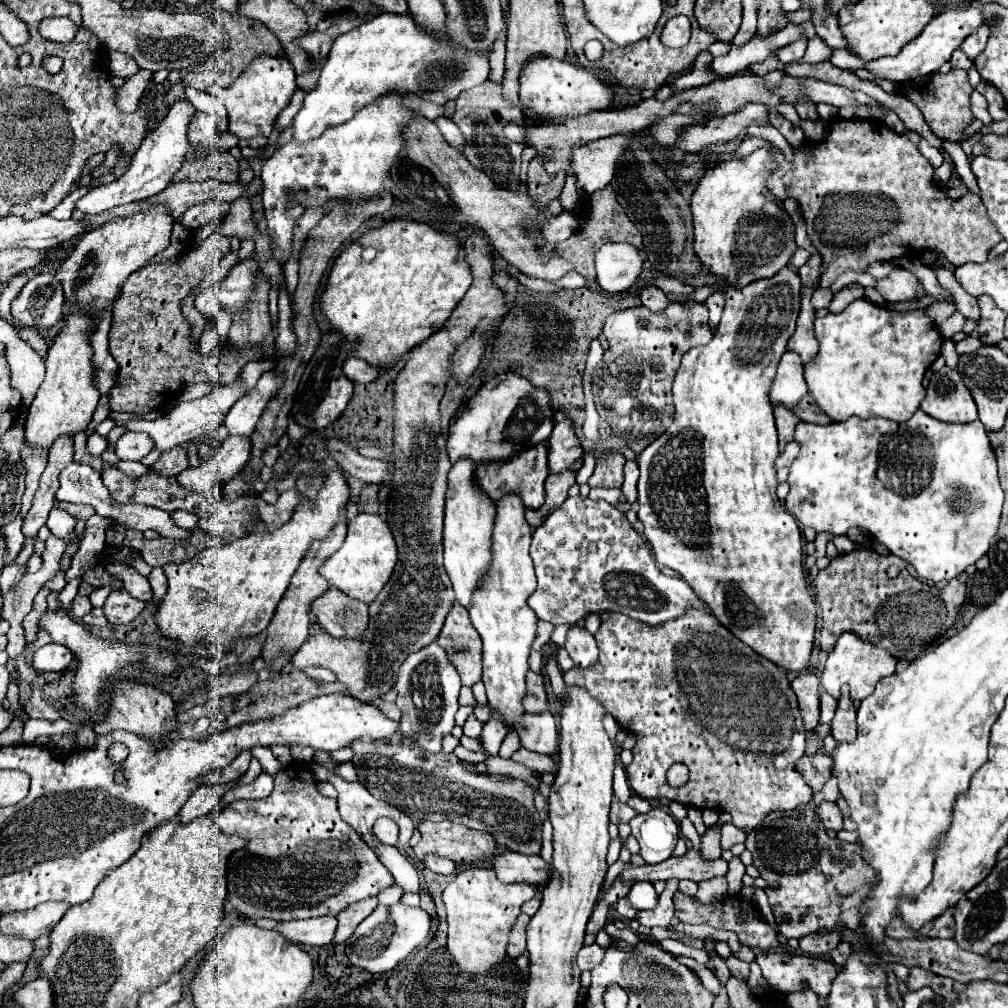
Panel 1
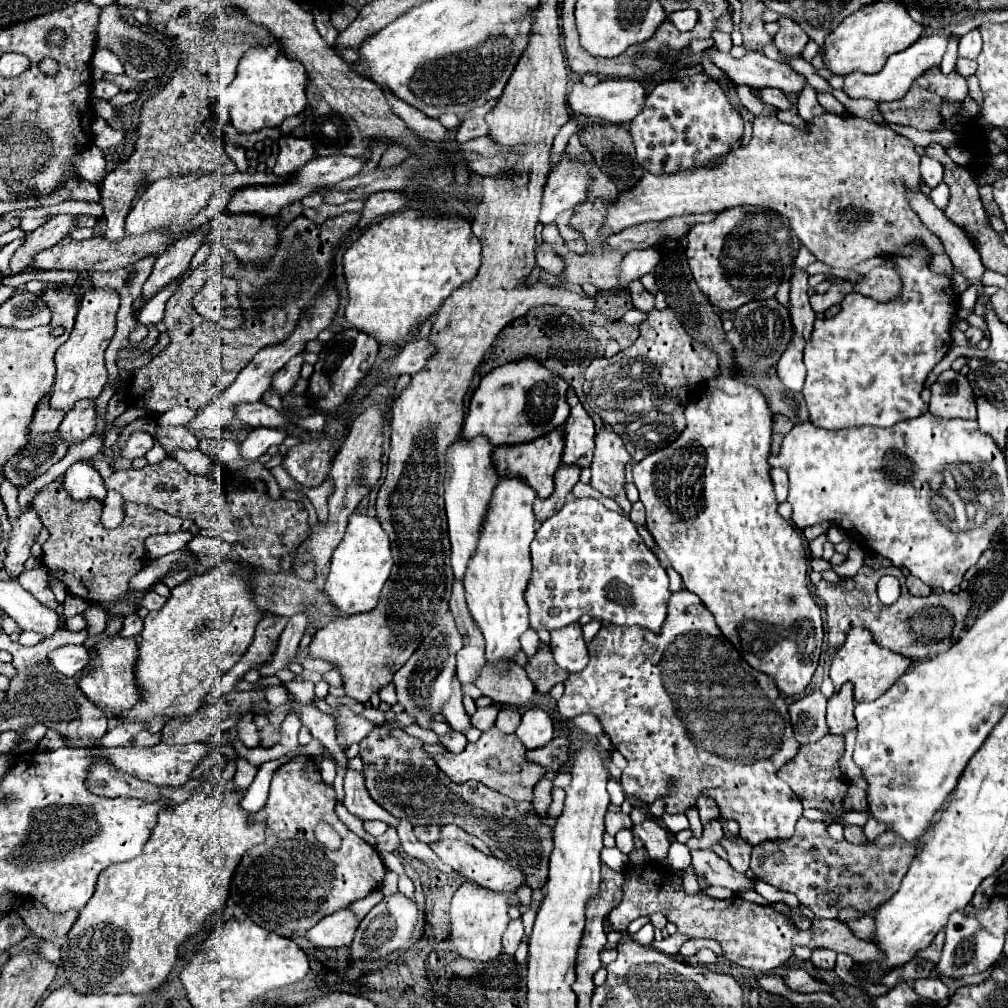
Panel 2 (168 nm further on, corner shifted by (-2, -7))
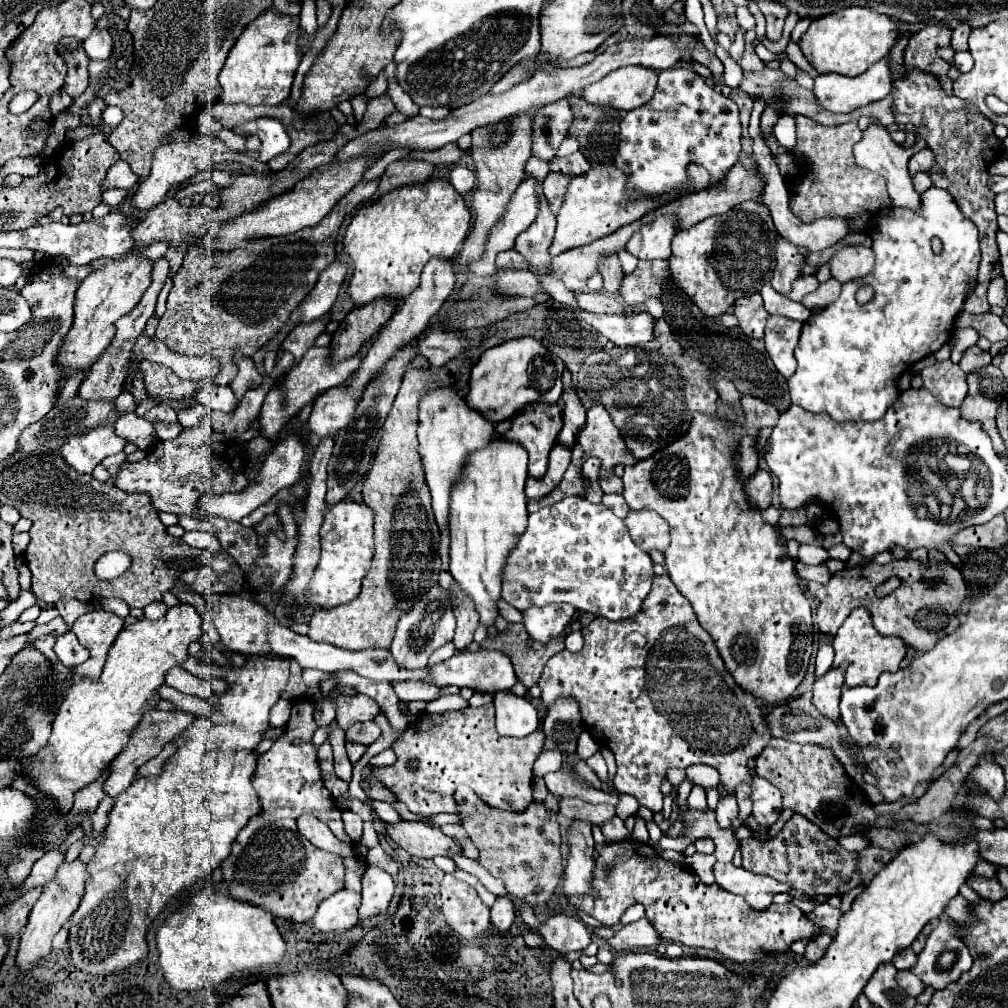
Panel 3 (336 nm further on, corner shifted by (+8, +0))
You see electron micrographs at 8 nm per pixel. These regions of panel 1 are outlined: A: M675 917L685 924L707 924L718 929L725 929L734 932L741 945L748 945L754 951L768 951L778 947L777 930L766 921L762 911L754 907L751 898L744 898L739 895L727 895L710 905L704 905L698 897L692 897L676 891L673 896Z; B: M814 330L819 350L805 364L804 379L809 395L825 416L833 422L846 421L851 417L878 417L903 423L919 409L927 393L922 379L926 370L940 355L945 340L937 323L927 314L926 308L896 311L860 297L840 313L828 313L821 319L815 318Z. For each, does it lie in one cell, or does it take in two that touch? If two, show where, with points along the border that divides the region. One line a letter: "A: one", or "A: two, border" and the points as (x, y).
A: one
B: one

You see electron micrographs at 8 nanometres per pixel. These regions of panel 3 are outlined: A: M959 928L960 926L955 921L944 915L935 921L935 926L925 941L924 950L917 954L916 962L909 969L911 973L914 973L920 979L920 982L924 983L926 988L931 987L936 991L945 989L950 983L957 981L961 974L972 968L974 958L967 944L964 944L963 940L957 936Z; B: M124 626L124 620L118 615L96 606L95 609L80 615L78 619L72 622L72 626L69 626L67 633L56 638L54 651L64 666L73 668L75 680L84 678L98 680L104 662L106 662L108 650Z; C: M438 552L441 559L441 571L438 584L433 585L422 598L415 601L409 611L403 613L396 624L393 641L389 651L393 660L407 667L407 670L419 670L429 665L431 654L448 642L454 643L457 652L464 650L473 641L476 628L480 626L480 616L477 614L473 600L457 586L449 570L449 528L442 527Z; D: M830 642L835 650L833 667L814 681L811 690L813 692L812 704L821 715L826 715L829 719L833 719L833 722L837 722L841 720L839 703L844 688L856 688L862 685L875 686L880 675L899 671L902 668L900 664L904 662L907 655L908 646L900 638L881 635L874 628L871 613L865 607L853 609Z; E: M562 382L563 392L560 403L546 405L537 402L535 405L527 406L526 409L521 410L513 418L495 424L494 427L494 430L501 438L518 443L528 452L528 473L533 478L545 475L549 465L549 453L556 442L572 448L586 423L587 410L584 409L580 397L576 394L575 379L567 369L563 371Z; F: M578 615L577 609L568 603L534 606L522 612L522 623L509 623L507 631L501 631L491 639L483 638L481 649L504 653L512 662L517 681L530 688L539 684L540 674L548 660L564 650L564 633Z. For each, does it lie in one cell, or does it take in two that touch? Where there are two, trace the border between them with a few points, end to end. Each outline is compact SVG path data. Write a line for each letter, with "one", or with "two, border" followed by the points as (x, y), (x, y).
A: one
B: two, border (69, 629), (89, 652), (89, 657), (73, 668)
C: two, border (438, 584), (445, 588), (450, 595), (455, 623), (452, 641)
D: two, border (833, 667), (844, 666), (844, 687)
E: two, border (560, 403), (562, 407), (562, 425), (556, 438), (557, 441)
F: two, border (522, 622), (526, 633), (538, 642), (545, 643), (552, 638), (563, 635)

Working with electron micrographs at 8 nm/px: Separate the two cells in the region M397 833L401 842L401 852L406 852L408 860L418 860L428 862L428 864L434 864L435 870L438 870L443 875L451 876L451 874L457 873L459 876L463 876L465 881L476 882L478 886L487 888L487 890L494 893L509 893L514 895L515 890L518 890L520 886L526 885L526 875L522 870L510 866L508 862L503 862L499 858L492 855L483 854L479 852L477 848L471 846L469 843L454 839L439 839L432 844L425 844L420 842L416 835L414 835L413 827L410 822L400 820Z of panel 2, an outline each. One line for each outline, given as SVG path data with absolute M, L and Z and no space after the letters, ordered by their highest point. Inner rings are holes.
M400 820L397 833L401 842L401 852L406 852L408 860L418 860L428 862L428 864L434 864L435 870L438 870L443 875L451 876L455 871L449 867L443 860L431 850L429 844L420 842L416 835L414 835L413 827L410 822Z
M439 839L437 842L432 842L429 846L455 873L463 876L465 881L476 882L478 886L487 888L487 890L494 893L509 893L514 895L515 890L518 890L520 886L526 885L526 875L523 874L522 870L514 868L508 862L503 862L503 860L492 855L479 852L477 848L467 842L454 839Z

